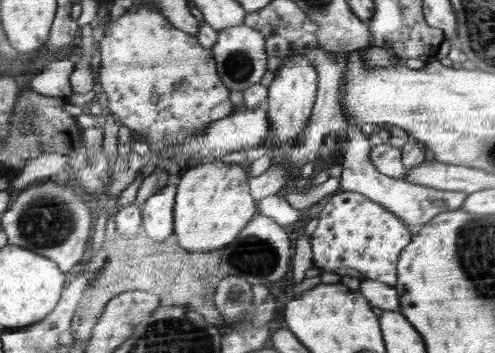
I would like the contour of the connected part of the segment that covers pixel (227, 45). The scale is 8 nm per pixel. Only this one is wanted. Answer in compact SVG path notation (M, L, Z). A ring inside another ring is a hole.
M245 22L239 26L217 31L217 41L212 53L217 62L217 71L230 91L243 92L245 87L261 82L268 72L264 43L263 34L253 30Z

